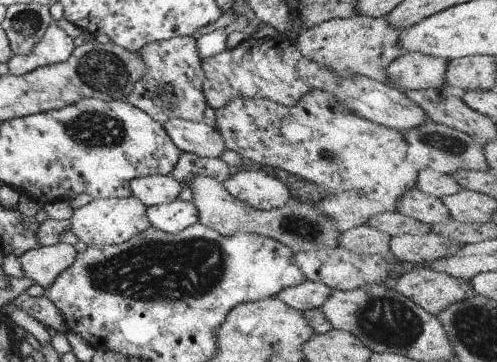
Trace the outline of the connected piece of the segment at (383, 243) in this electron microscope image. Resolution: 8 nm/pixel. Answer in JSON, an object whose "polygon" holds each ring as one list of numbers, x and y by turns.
{"polygon":[[365,224,352,230,345,230,340,245,359,255,383,256,390,253,391,236]]}

